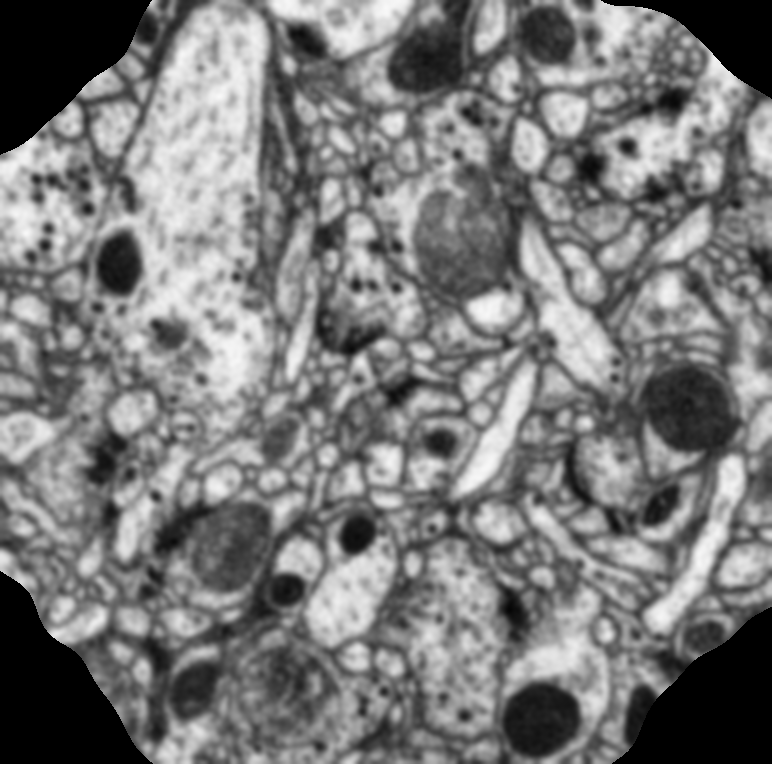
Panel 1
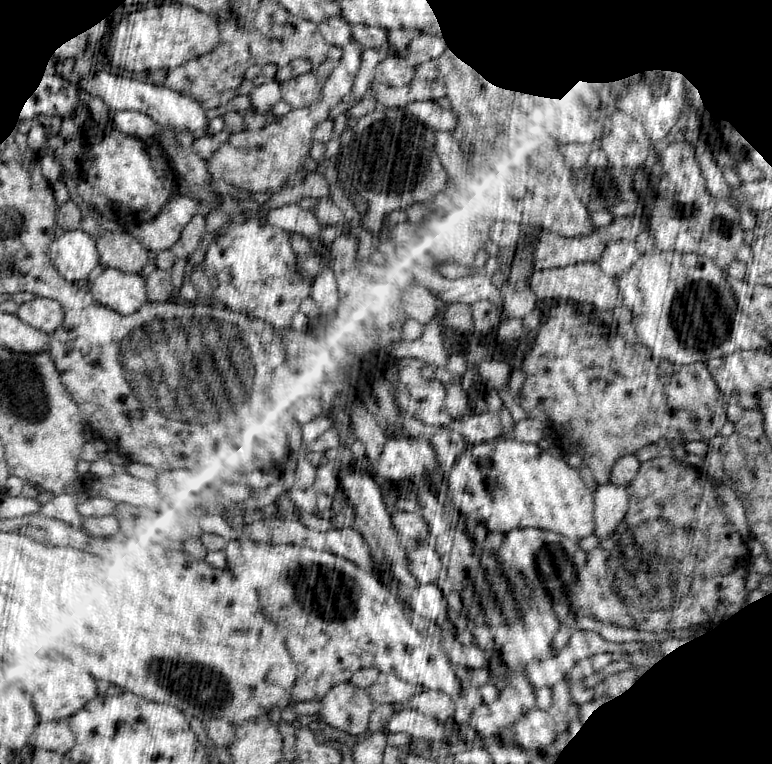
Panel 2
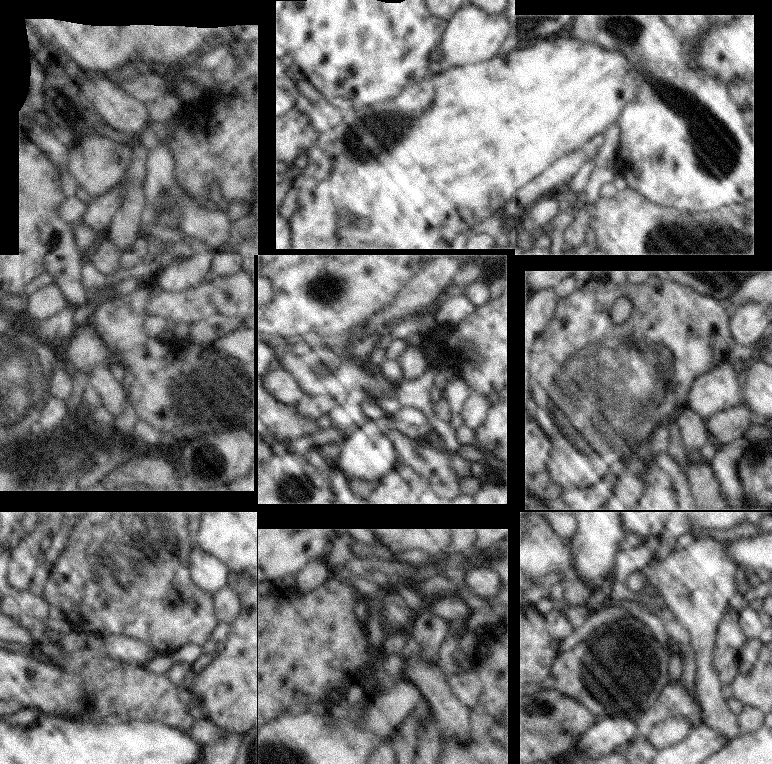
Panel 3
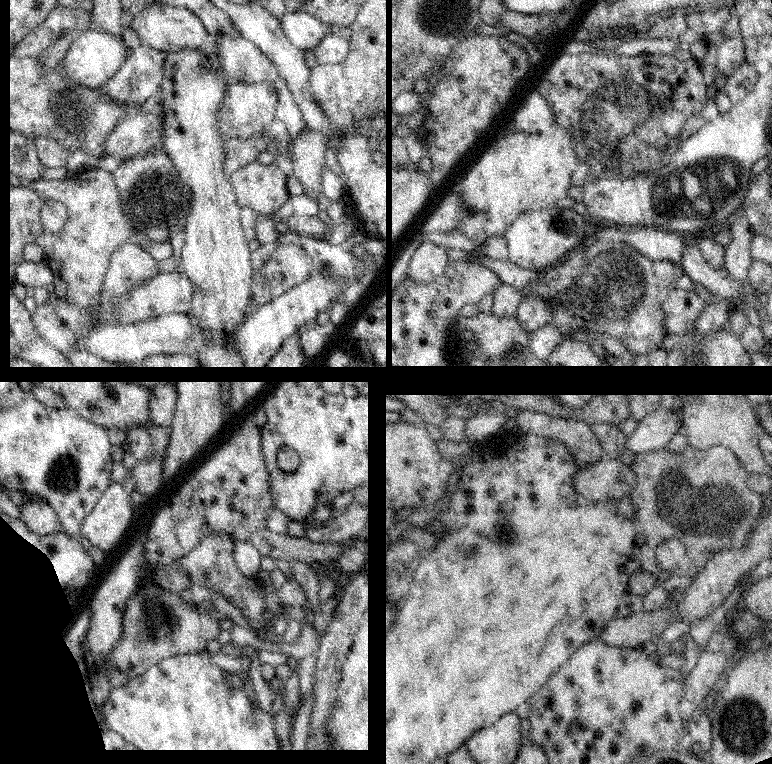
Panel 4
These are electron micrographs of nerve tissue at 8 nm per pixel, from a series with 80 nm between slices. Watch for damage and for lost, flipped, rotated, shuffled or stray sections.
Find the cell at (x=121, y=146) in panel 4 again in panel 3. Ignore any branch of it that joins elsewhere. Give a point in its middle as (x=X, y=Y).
(x=671, y=732)

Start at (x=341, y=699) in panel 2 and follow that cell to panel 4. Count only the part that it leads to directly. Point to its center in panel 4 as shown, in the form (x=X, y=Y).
(x=607, y=479)

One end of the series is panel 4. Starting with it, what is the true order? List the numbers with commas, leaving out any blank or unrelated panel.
4, 1, 3, 2

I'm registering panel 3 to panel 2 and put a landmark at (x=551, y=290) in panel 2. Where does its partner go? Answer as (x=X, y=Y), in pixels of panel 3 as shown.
(x=399, y=688)

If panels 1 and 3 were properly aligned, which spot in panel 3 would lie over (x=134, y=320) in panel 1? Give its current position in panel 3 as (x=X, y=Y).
(x=334, y=185)

